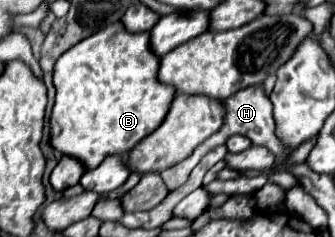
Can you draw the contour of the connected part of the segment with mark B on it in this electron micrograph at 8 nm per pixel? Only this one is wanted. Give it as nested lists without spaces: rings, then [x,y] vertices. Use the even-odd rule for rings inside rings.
[[[114,22],[94,36],[80,40],[70,52],[64,52],[54,66],[54,86],[56,104],[50,116],[50,146],[64,156],[76,158],[86,170],[94,170],[106,156],[124,156],[130,152],[144,136],[160,126],[164,120],[172,98],[176,96],[172,86],[160,84],[156,78],[158,56],[150,52],[150,34],[130,34],[120,22]]]

